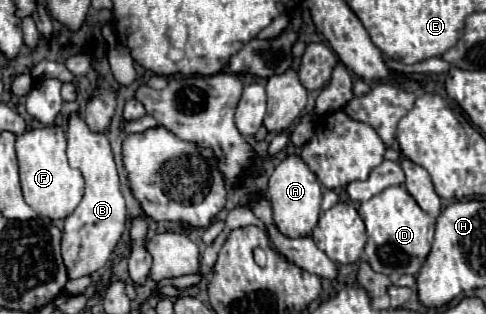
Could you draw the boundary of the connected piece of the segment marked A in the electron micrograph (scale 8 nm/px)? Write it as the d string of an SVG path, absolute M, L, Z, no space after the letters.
M290 155L280 161L274 173L268 179L268 199L272 203L272 221L278 231L290 239L294 237L308 237L318 223L320 201L322 201L322 187L318 179L298 155Z

